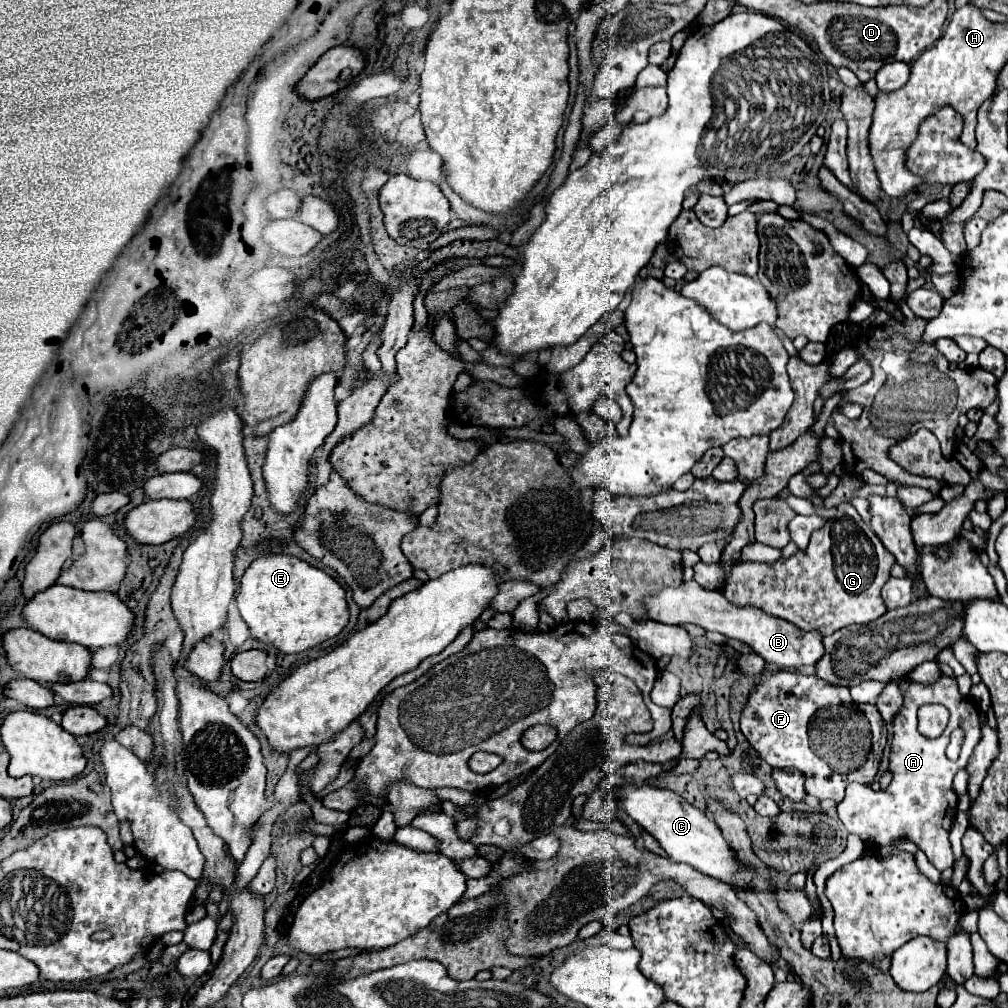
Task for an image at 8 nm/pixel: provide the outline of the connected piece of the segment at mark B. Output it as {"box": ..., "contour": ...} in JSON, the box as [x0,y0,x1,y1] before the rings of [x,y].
{"box":[646,580,822,668],"contour":[[[690,580],[678,588],[664,588],[652,598],[646,600],[646,610],[652,620],[664,624],[686,624],[694,622],[704,630],[720,632],[726,638],[736,638],[752,646],[752,650],[762,656],[768,664],[776,664],[778,668],[798,668],[798,666],[816,666],[818,658],[822,658],[822,634],[818,630],[800,630],[798,626],[774,618],[760,608],[754,606],[734,606],[724,598],[722,592],[706,590],[698,586],[698,582]]]}

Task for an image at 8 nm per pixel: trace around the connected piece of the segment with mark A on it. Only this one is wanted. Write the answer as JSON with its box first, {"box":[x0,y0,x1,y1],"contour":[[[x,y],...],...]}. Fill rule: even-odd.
{"box":[838,674,982,870],"contour":[[[942,674],[940,680],[934,684],[912,682],[904,694],[902,708],[894,716],[894,736],[892,736],[892,744],[890,744],[890,772],[892,772],[890,786],[886,790],[874,792],[870,786],[850,784],[846,788],[846,798],[838,804],[838,816],[840,816],[842,824],[846,826],[848,834],[856,834],[864,842],[876,842],[878,846],[886,846],[886,844],[892,844],[896,840],[906,838],[906,840],[914,842],[928,856],[930,864],[936,866],[938,870],[952,868],[954,854],[952,854],[952,846],[950,846],[948,836],[950,836],[950,828],[952,828],[952,822],[956,816],[956,806],[958,806],[958,796],[952,788],[952,778],[960,768],[964,768],[968,764],[968,758],[972,756],[974,746],[980,742],[980,736],[982,736],[980,734],[980,712],[976,710],[972,700],[962,698],[962,694],[958,692],[956,676]],[[924,704],[944,704],[950,710],[950,730],[944,730],[944,734],[938,740],[928,740],[918,732],[917,711]],[[954,728],[964,728],[964,732],[966,732],[964,744],[962,744],[962,754],[956,762],[948,760],[948,756],[946,756],[946,746],[950,742],[950,734]]]}

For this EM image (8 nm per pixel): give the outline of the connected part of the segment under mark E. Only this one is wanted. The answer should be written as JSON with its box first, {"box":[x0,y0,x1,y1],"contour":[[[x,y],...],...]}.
{"box":[236,554,350,654],"contour":[[[268,554],[254,560],[242,576],[236,602],[250,634],[284,654],[304,652],[334,638],[346,628],[350,618],[346,590],[330,574],[284,554]]]}

